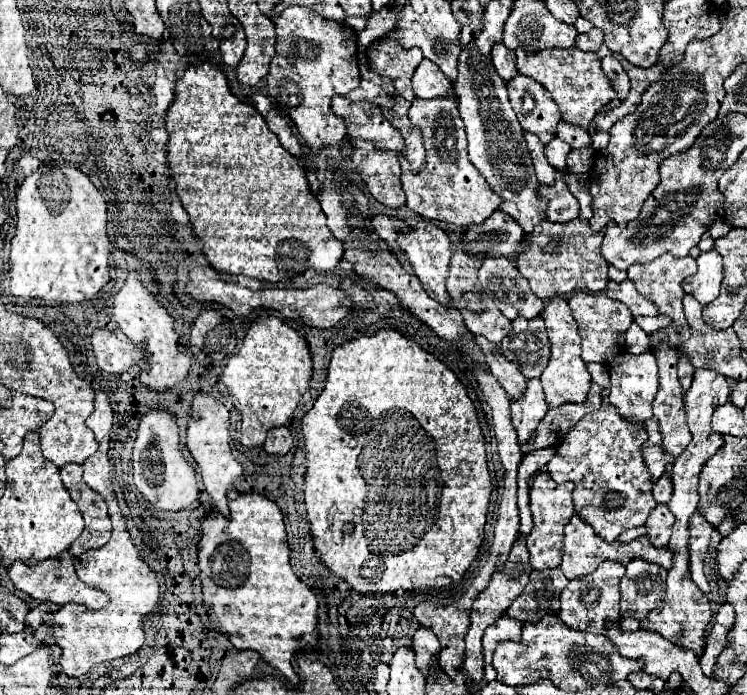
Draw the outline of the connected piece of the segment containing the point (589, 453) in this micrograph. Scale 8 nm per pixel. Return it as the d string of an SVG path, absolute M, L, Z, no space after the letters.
M603 399L603 405L597 411L587 413L567 433L567 437L559 445L559 453L547 463L547 471L557 483L565 483L565 481L575 483L575 489L573 489L575 511L579 513L579 517L585 523L589 523L593 527L593 531L603 541L609 541L609 543L619 541L619 535L623 531L627 531L631 527L645 525L649 513L657 507L657 503L651 495L651 485L653 485L651 473L647 473L647 467L643 465L643 457L641 457L641 445L645 441L647 441L645 427L619 417L619 413L615 413L611 403L607 399Z

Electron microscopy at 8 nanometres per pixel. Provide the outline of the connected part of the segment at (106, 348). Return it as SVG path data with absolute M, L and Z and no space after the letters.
M95 331L91 339L97 365L107 373L123 373L143 359L143 349L131 341L119 339L115 331Z

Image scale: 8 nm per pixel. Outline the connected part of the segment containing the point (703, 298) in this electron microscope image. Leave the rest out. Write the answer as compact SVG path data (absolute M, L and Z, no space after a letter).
M711 249L697 257L697 265L699 265L697 289L693 289L691 285L691 293L697 291L695 295L701 301L701 305L707 305L719 295L719 287L723 279L723 257L715 249Z

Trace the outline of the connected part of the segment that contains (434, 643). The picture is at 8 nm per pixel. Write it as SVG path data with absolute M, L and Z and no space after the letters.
M419 625L419 629L413 635L413 651L417 655L417 667L423 671L423 675L429 675L429 667L435 665L435 657L439 649L441 645L435 633L429 627Z

